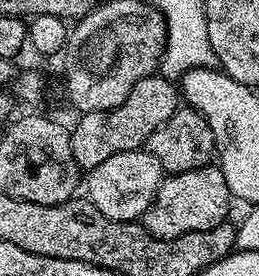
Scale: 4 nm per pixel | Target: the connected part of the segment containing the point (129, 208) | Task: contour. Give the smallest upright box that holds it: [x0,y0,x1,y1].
[86,149,166,223]

